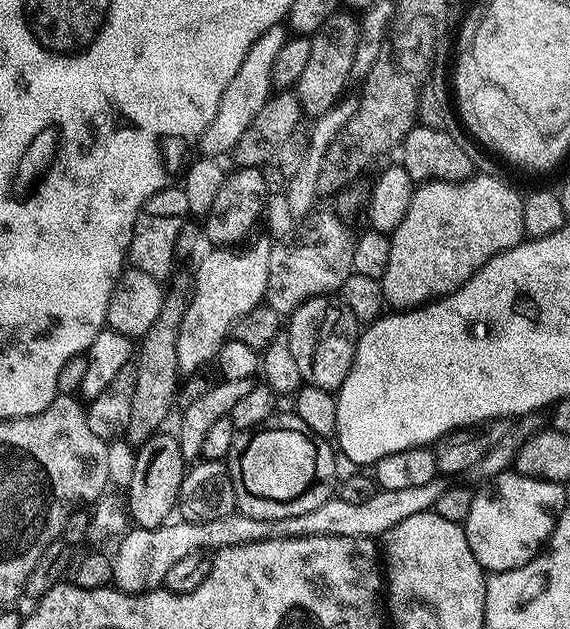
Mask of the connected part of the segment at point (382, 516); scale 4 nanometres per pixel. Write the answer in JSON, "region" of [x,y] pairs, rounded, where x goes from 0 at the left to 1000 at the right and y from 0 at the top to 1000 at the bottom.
{"region":[[[765,758],[753,771],[732,771],[726,777],[660,779],[647,797],[633,797],[633,803],[612,803],[612,797],[598,797],[582,790],[556,803],[556,809],[542,809],[542,816],[528,816],[521,822],[498,825],[446,825],[435,819],[409,817],[402,822],[381,822],[381,828],[358,831],[323,831],[295,828],[275,841],[237,838],[207,859],[209,871],[198,876],[202,897],[200,932],[211,940],[249,943],[284,935],[293,924],[296,905],[318,892],[318,886],[332,886],[340,876],[361,878],[363,870],[416,870],[432,863],[458,863],[470,857],[526,857],[535,851],[582,851],[584,854],[633,854],[658,857],[668,854],[689,835],[711,828],[711,822],[725,822],[725,816],[754,812],[761,808],[767,790],[774,790],[781,773],[775,760]]]}

